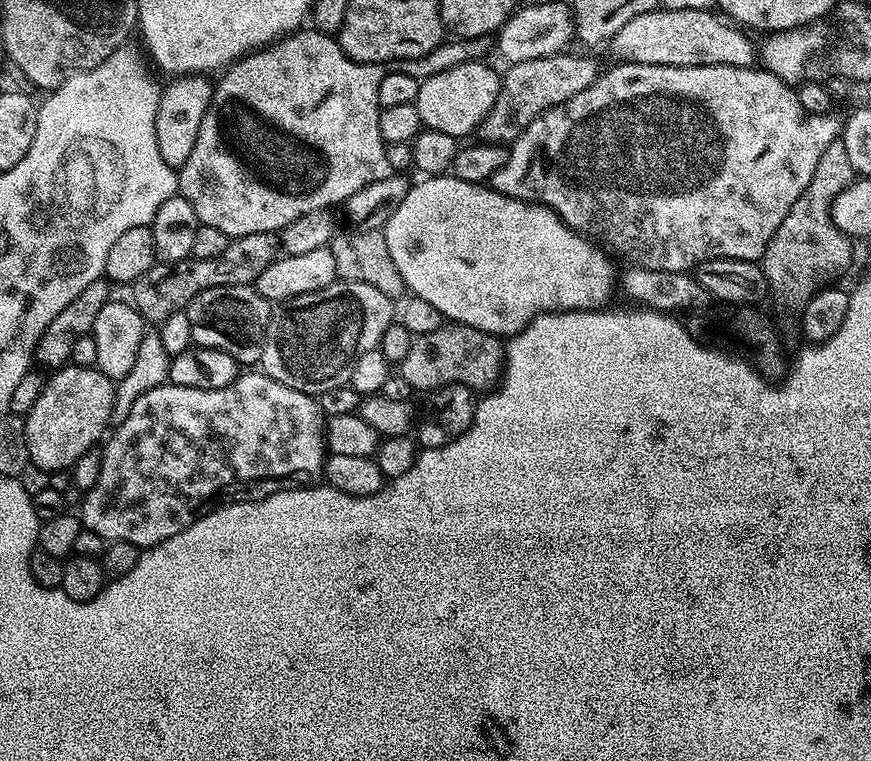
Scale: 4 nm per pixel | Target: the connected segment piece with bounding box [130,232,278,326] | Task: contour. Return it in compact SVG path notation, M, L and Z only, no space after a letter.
M263 232L238 236L229 239L226 250L222 250L218 258L189 258L173 264L157 262L149 272L142 274L142 278L130 285L130 302L143 320L149 325L158 326L166 318L170 318L170 314L185 311L188 303L206 290L218 286L255 285L258 274L262 274L262 270L266 270L266 266L270 266L276 259L277 233Z

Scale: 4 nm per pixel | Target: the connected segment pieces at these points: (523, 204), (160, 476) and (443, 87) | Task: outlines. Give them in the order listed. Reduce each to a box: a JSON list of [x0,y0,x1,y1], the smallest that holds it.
[[382,174,612,338],[78,370,326,550],[416,60,501,138]]

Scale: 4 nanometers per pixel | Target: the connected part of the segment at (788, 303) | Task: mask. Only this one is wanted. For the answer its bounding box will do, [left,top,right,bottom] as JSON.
[762,138,854,314]

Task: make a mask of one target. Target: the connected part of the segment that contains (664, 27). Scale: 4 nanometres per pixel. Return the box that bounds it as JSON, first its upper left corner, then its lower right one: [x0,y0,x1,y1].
[608,8,757,68]

